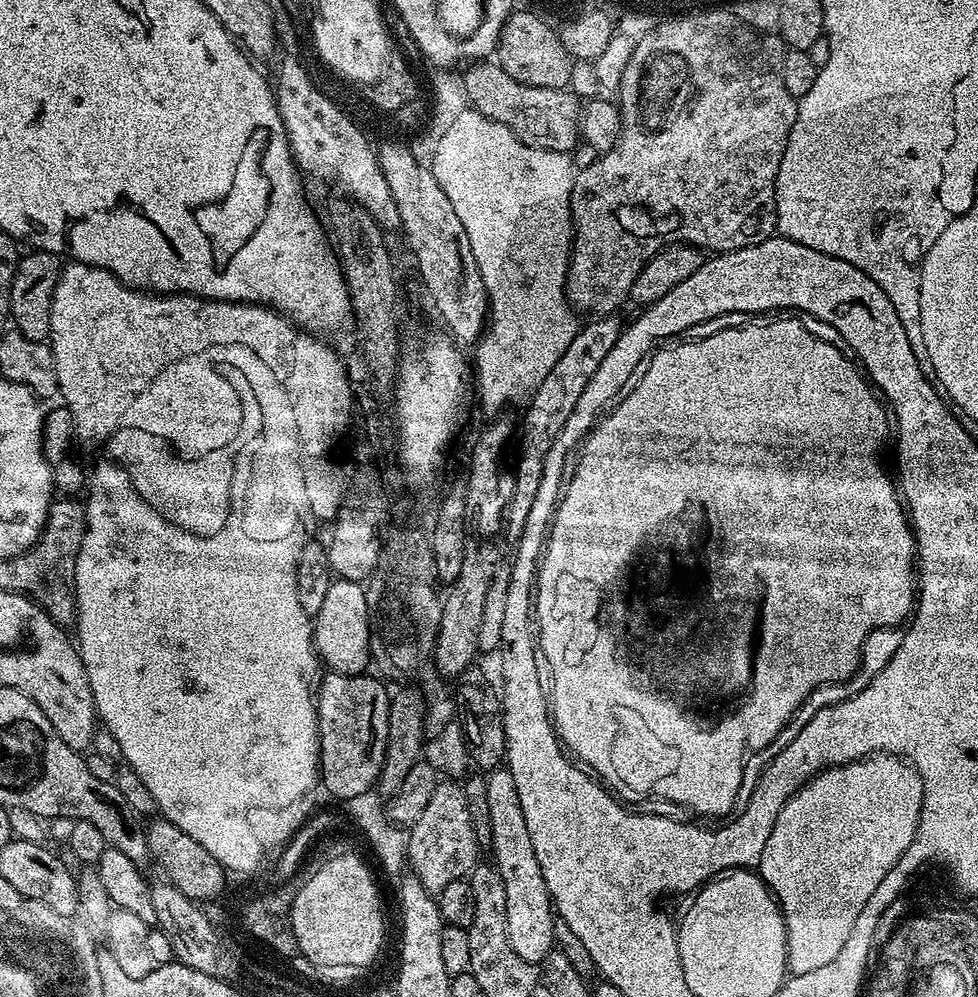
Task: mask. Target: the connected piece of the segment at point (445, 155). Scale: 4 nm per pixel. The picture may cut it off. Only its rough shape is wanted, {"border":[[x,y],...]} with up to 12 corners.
{"border":[[440,98],[414,157],[473,250],[488,418],[574,342],[567,155]]}

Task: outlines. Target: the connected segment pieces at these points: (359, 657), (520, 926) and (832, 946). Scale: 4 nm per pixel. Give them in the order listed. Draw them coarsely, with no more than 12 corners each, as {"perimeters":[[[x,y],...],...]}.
{"perimeters":[[[333,579],[314,617],[328,672],[370,664],[365,585]],[[507,767],[487,773],[508,945],[553,951],[554,905]],[[878,752],[817,772],[758,875],[787,971],[838,958],[918,830],[924,780]]]}

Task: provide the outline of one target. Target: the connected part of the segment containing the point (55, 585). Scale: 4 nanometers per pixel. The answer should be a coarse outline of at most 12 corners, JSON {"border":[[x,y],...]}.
{"border":[[59,499],[10,562],[11,591],[75,619],[83,505]]}

